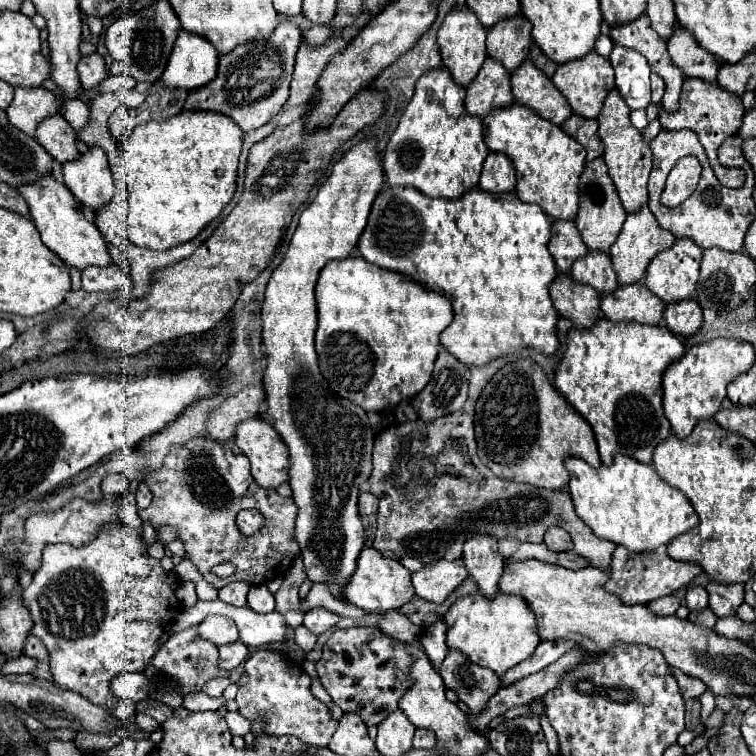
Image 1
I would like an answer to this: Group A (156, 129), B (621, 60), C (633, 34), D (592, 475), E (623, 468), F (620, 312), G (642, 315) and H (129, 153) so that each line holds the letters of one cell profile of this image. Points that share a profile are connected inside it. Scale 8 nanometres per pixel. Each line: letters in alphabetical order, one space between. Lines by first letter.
A H
B
C
D E
F G

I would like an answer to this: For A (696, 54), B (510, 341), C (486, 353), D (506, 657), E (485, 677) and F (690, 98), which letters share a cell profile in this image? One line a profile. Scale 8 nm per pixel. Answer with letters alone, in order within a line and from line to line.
A
B C
D
E
F

